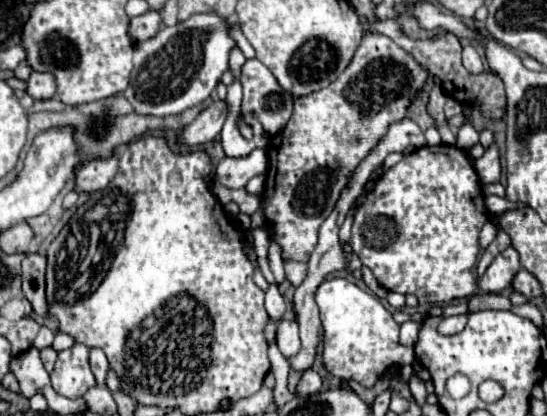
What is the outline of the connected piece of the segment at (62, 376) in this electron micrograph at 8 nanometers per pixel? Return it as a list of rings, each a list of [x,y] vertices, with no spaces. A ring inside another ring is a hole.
[[[74,344],[72,348],[58,352],[56,366],[50,374],[52,388],[58,394],[78,398],[84,396],[88,388],[96,386],[96,378],[88,364],[88,352],[90,348],[84,344]]]

